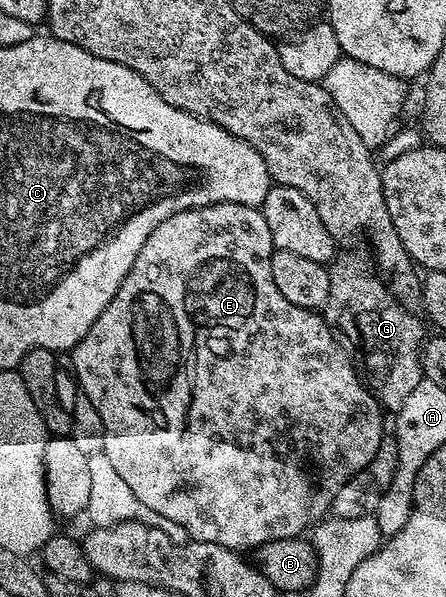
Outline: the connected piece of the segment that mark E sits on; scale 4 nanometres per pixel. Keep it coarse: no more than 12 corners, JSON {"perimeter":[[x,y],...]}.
{"perimeter":[[244,203],[155,224],[69,355],[140,508],[298,539],[384,408]]}

